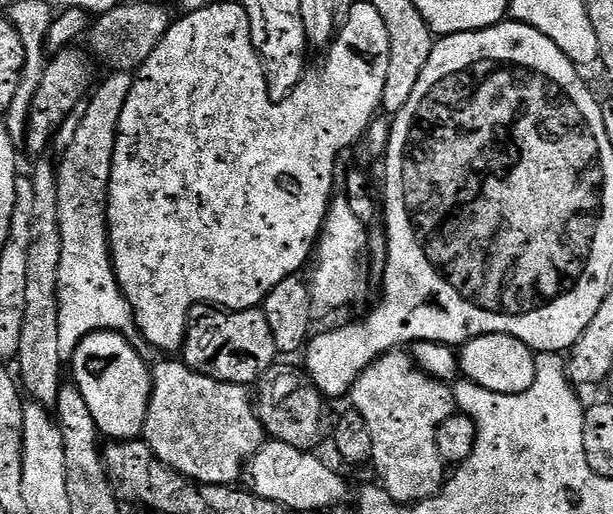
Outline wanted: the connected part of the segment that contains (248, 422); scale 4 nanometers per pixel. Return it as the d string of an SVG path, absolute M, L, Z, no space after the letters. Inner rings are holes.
M162 359L152 366L153 394L145 420L143 440L167 467L176 473L198 481L201 485L233 485L243 477L243 466L254 457L267 440L267 434L257 417L255 397L246 386L216 381L187 367L181 359Z

